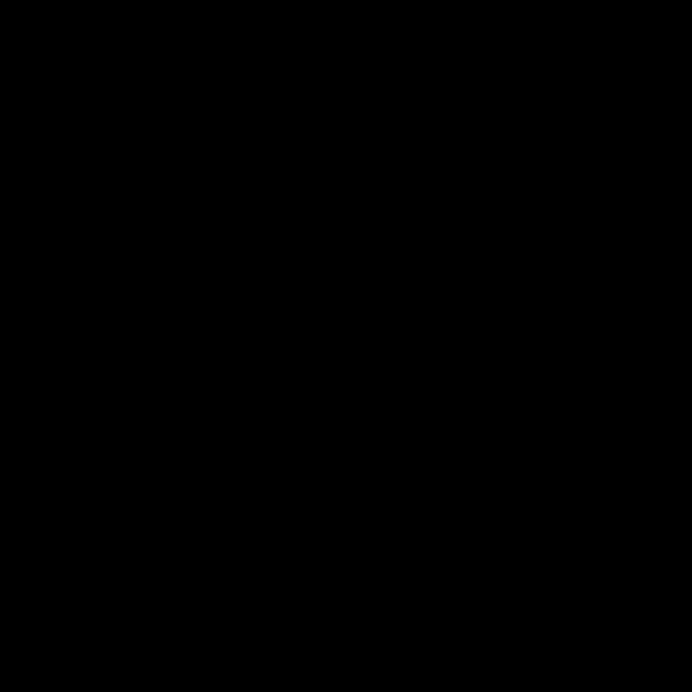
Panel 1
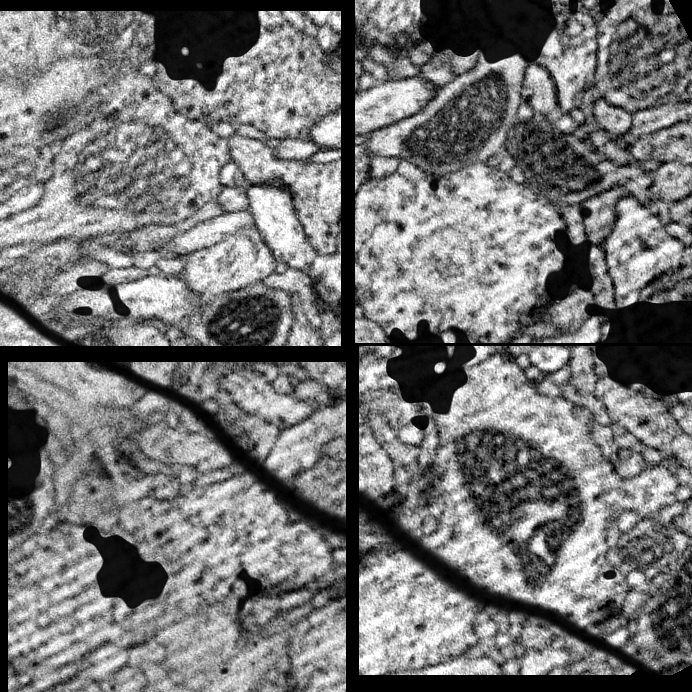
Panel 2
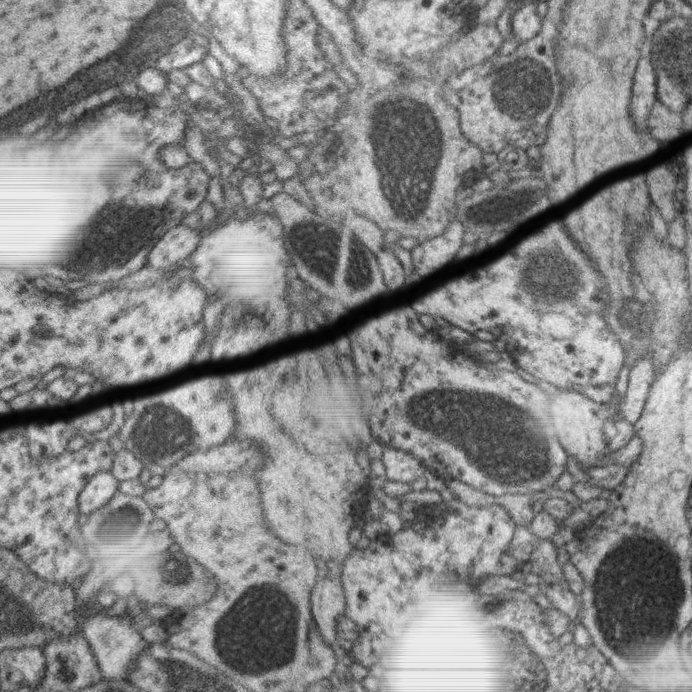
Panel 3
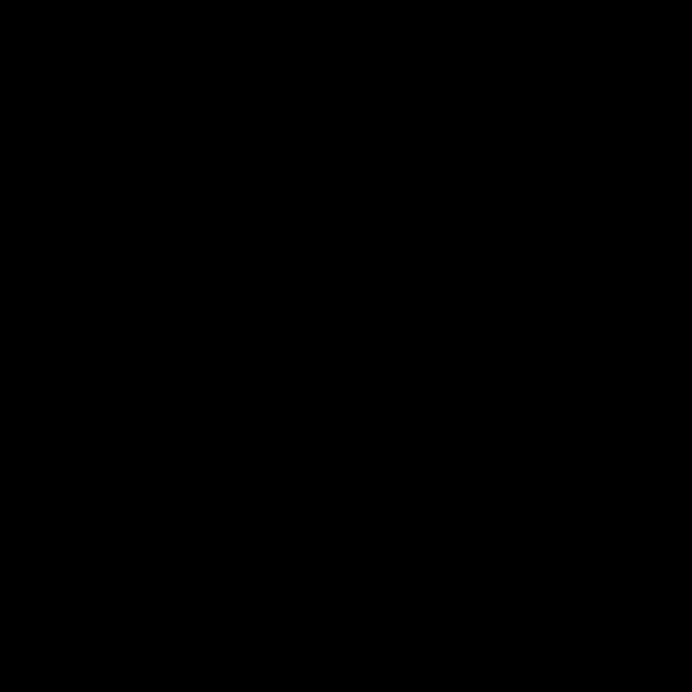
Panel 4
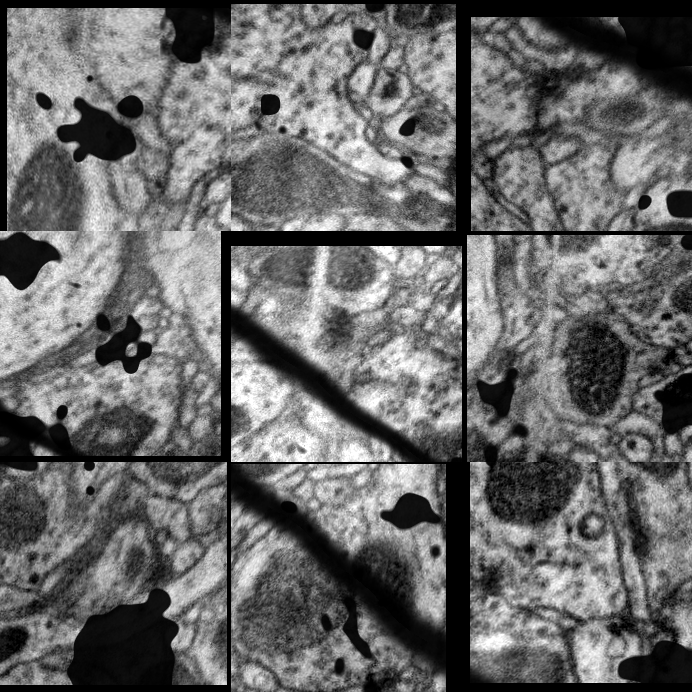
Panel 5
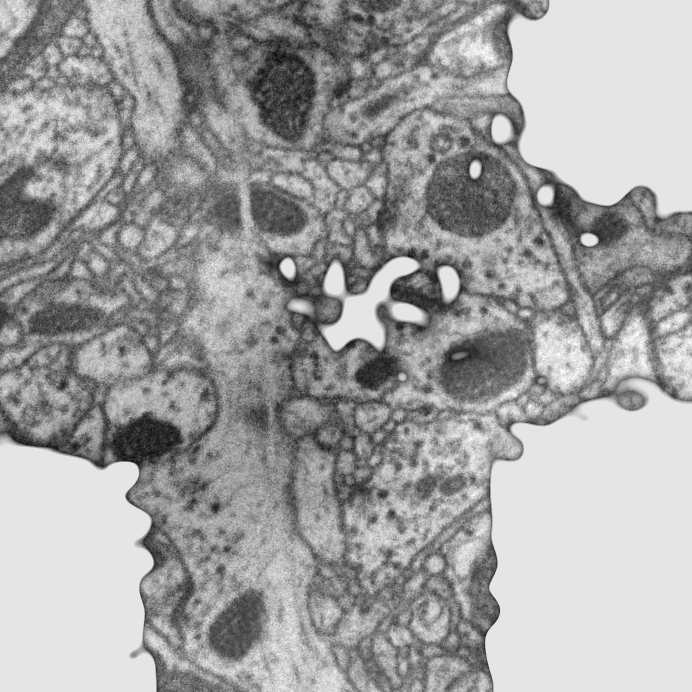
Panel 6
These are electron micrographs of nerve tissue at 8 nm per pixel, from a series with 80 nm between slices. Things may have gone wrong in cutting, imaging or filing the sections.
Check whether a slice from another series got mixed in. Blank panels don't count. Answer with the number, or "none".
2

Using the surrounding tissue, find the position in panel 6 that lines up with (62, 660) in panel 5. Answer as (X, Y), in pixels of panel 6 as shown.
(454, 107)

